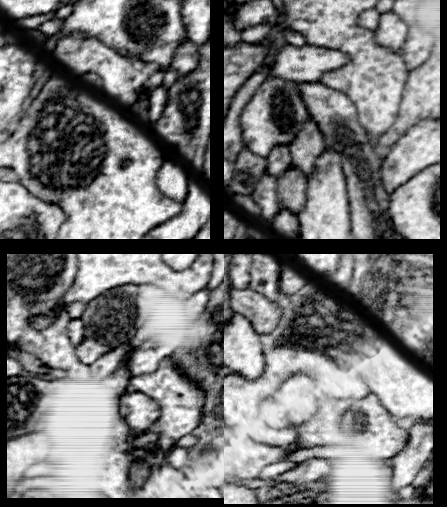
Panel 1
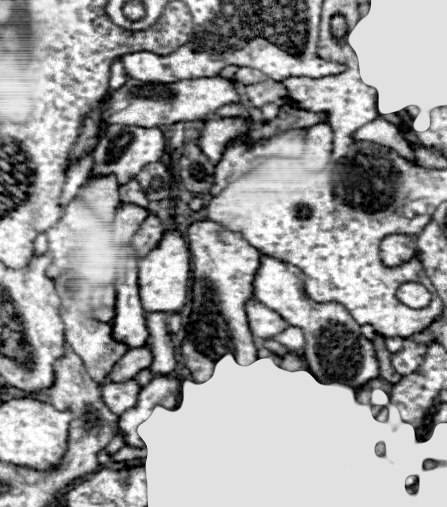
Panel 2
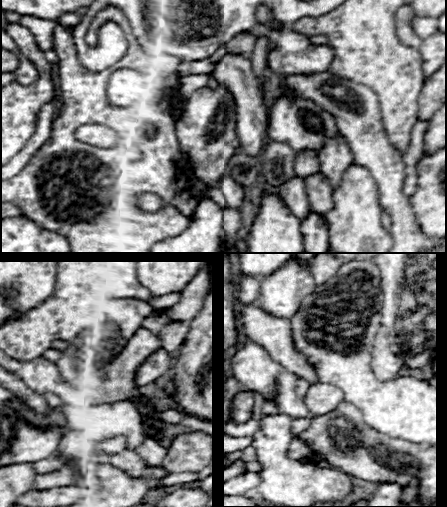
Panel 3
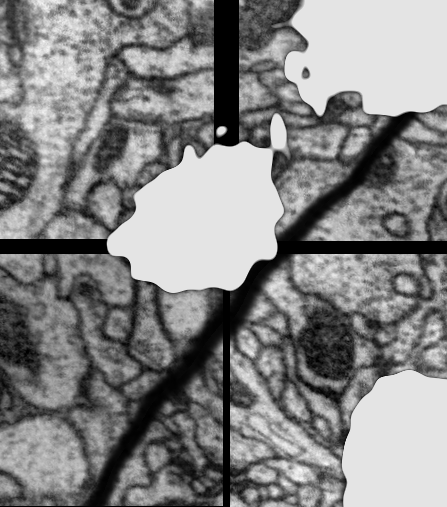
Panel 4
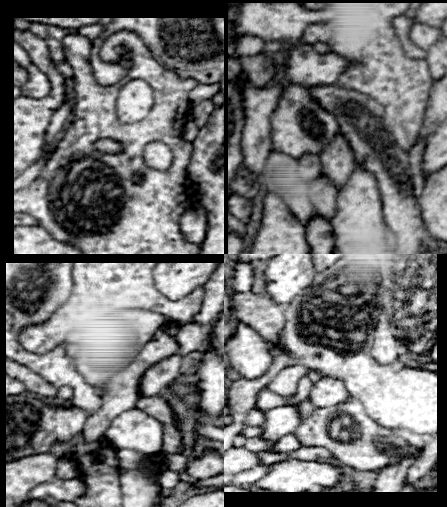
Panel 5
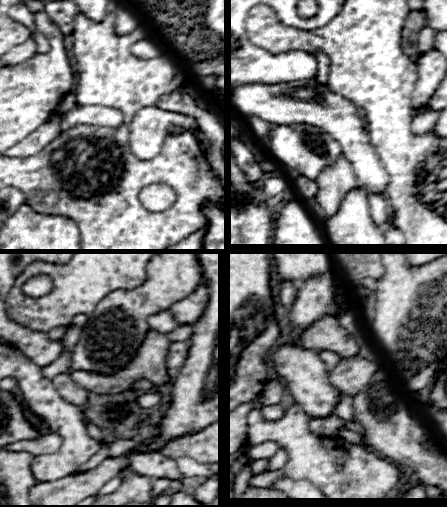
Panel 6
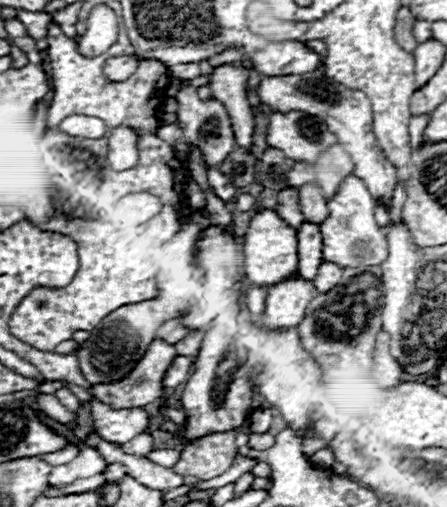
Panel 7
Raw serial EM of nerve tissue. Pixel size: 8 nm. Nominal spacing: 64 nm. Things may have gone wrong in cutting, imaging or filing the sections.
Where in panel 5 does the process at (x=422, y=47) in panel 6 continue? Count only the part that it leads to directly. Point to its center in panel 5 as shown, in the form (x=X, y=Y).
(x=424, y=37)

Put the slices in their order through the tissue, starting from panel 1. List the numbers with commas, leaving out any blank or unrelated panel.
1, 5, 3, 7, 6, 2, 4

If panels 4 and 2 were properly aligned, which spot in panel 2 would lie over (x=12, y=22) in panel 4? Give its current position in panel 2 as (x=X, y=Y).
(x=19, y=34)

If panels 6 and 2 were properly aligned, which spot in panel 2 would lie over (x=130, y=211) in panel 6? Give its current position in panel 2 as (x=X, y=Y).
(x=327, y=225)

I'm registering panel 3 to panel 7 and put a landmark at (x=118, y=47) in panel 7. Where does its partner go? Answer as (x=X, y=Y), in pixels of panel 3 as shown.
(x=126, y=59)

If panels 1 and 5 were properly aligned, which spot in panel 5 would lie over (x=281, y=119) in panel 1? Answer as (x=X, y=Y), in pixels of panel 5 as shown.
(x=307, y=121)

